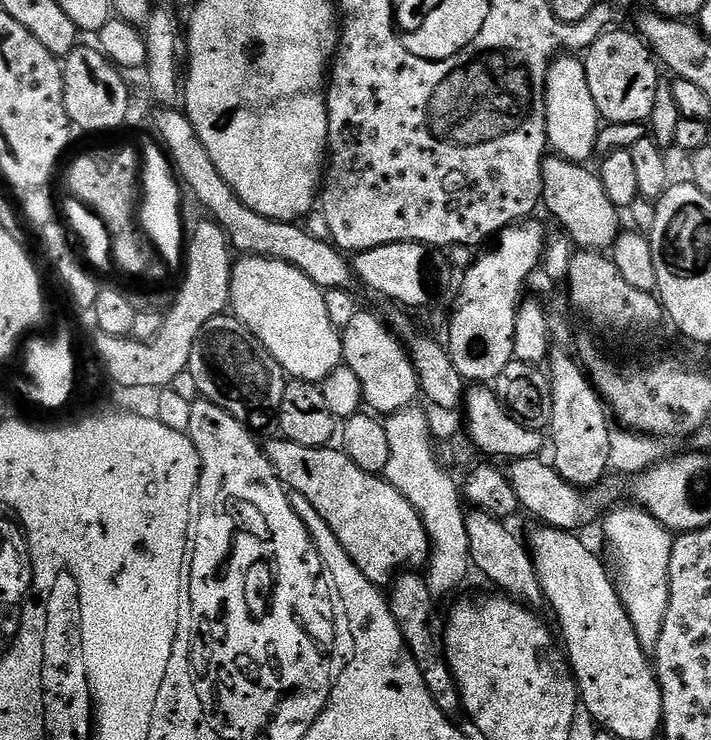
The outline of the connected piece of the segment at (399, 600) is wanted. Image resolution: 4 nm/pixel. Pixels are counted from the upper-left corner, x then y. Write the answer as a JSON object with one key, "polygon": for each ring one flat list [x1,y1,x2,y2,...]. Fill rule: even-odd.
{"polygon":[[404,574,395,581,394,587,391,589,393,592,390,593,392,613,396,619,402,622,405,642,412,652,412,657,420,664,422,682,426,682,426,690,430,690,438,710,442,710,444,716,456,718,456,715,461,715,462,712,460,691,456,685,452,669,448,667,448,662,444,659,442,624,441,621,439,624,435,620,436,612,432,609,434,597,432,591,428,589,427,579,420,577,419,580,416,576,419,575]]}

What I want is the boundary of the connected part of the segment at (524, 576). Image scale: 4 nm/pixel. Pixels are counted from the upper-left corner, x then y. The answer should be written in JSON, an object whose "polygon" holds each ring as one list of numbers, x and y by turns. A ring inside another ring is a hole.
{"polygon":[[469,511,466,515,466,534,470,538,470,554,475,571,480,571,488,580,497,584,501,593,515,598,528,606,543,605,544,591,538,582,536,567,529,549,507,528,503,519,491,516,489,512]]}

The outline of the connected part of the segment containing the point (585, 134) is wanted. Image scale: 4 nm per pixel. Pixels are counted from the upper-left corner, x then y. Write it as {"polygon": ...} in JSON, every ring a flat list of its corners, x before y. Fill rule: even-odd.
{"polygon":[[580,66,561,68,550,93,548,121,548,134,552,137,555,155,570,164,583,168,593,167,601,157,598,145,605,125,606,121,602,110,598,110,598,98,594,98,594,86,590,86,587,71]]}

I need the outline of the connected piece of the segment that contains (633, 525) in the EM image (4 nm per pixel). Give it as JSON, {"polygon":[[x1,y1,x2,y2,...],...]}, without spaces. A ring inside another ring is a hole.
{"polygon":[[636,504,629,505,611,509,602,525,618,566,616,585,620,601,638,634,639,644,644,652,652,654,656,651,669,608,670,557,675,537,644,508]]}

